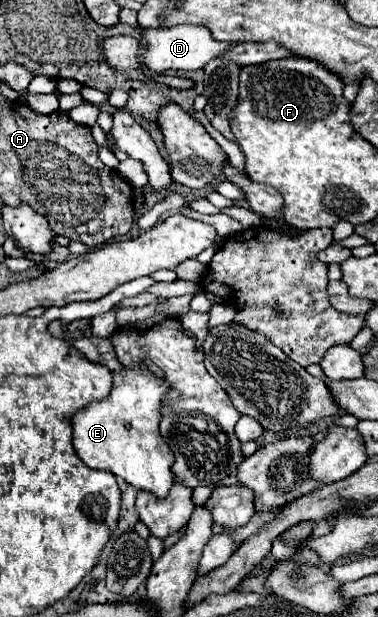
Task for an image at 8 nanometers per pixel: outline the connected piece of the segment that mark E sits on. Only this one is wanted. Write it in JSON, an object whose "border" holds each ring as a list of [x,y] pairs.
{"border":[[[143,366],[115,372],[109,398],[93,402],[73,416],[73,448],[83,464],[93,470],[109,470],[135,490],[147,490],[157,498],[165,498],[173,486],[171,466],[175,460],[159,432],[161,402],[167,388],[165,380],[155,378]]]}

